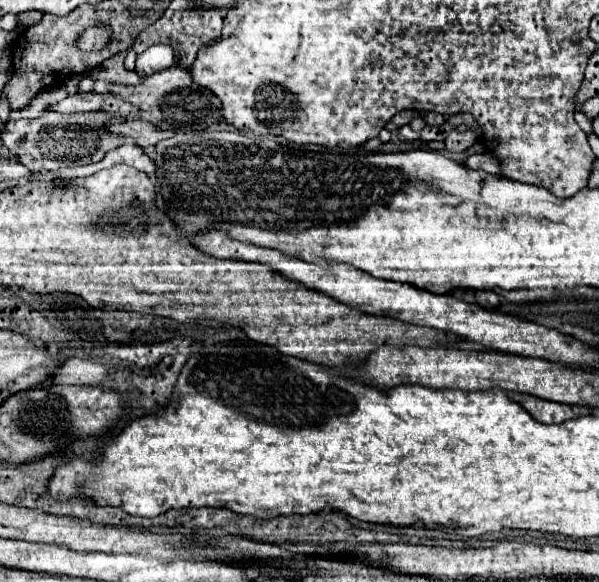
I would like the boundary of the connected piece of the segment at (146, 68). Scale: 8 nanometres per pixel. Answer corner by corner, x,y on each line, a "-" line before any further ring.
155,44
137,56
135,72
141,78
147,78
147,76
153,76
155,72
161,72
171,66
175,66
175,58
173,58
171,48
167,44

